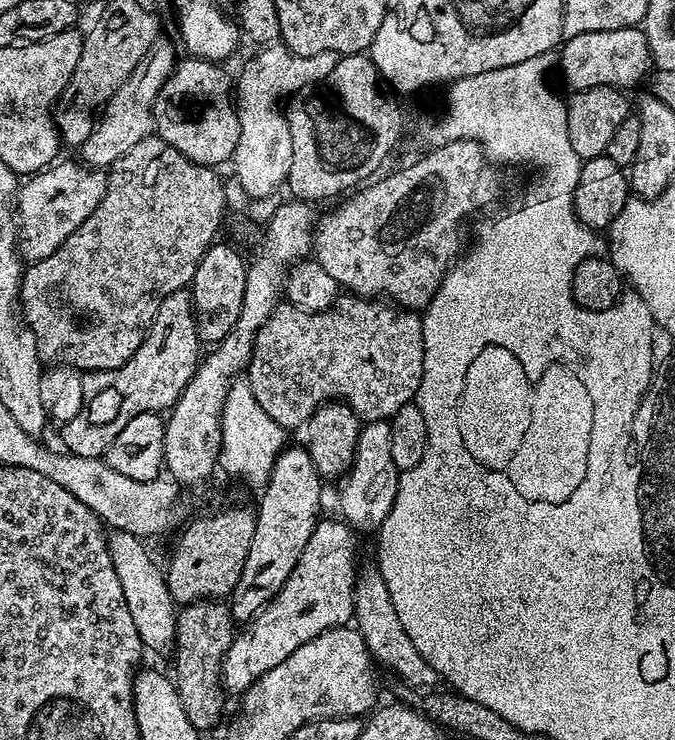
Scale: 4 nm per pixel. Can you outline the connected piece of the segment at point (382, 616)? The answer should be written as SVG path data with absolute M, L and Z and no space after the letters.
M372 566L359 573L354 594L354 627L362 634L373 661L379 667L381 664L389 668L401 680L401 685L417 690L432 690L441 683L434 666L430 666L430 662L418 654L418 646L414 646L414 642L410 642L410 634L402 630L398 610L394 610L394 602L390 602L390 590L386 590L379 567Z

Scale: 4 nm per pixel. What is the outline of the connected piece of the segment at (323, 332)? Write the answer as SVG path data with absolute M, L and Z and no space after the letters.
M344 294L327 312L307 312L294 304L281 302L256 331L252 357L246 369L246 383L259 405L285 430L292 430L299 424L300 427L307 425L308 419L320 407L335 400L347 402L361 421L391 421L402 406L415 401L422 382L423 325L423 319L415 311L397 310L380 298Z

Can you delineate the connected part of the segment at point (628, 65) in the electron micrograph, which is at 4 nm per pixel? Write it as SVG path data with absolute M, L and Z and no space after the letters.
M639 27L583 32L563 41L559 52L558 72L560 68L565 82L570 86L569 89L577 92L594 86L610 86L629 90L628 88L634 87L647 74L648 68L653 67L652 51L648 45L648 39Z

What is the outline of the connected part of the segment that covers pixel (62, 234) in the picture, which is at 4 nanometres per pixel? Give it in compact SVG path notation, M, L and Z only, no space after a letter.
M53 163L43 172L35 173L19 185L16 197L18 213L18 251L25 261L50 258L102 202L108 185L107 171L97 170L83 163Z

